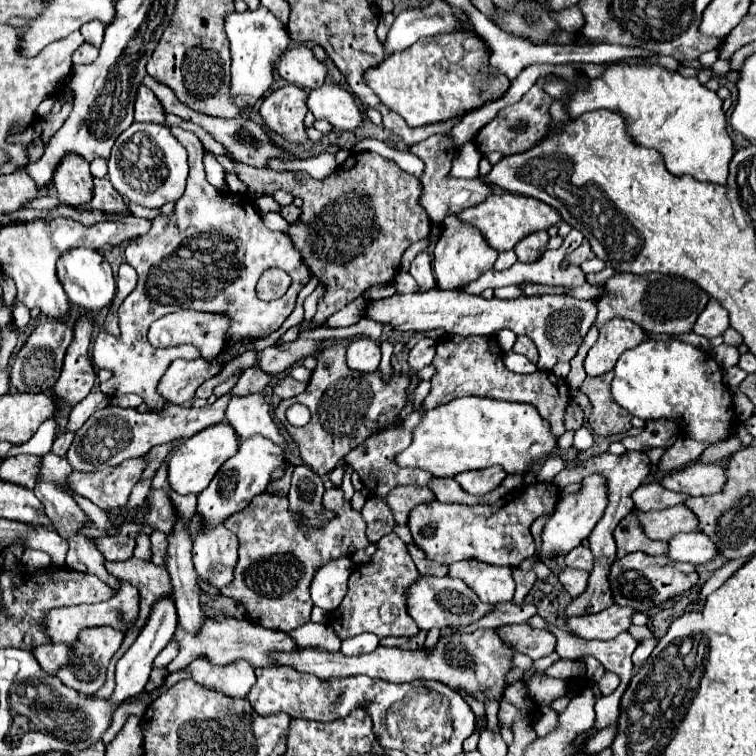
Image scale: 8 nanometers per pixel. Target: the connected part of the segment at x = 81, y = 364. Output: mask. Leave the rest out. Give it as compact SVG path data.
M80 318L74 328L74 340L68 346L62 374L52 388L52 394L68 408L84 400L96 380L96 370L90 360L90 338L92 322L90 318Z

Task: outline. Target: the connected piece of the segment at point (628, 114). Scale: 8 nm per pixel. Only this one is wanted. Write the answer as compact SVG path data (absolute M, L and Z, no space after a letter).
M612 66L600 78L592 80L588 90L580 90L576 82L568 84L564 78L548 82L544 90L554 98L562 98L564 92L570 92L574 96L568 102L570 118L576 118L588 110L598 110L598 108L608 108L622 114L630 124L632 138L640 146L656 148L664 156L666 168L672 174L676 176L688 174L700 182L714 182L714 184L726 186L728 164L734 156L734 142L726 132L726 116L722 110L722 100L716 96L716 92L702 86L698 78L684 78L678 72L668 72L660 66Z

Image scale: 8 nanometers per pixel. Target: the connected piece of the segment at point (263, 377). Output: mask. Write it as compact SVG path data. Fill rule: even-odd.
M258 366L248 368L236 382L236 386L220 396L214 404L206 404L204 408L184 408L178 404L168 404L160 412L136 412L132 408L118 408L118 406L108 406L98 412L94 412L86 424L76 432L76 438L66 454L70 466L78 472L94 472L100 468L116 466L128 458L144 456L152 446L166 444L172 440L186 440L200 432L202 428L208 428L212 424L220 424L224 420L226 406L230 398L242 398L250 394L260 394L268 384L272 382L272 374L260 370Z

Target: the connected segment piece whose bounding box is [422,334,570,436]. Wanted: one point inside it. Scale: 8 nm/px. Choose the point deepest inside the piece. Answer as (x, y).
(464, 366)

